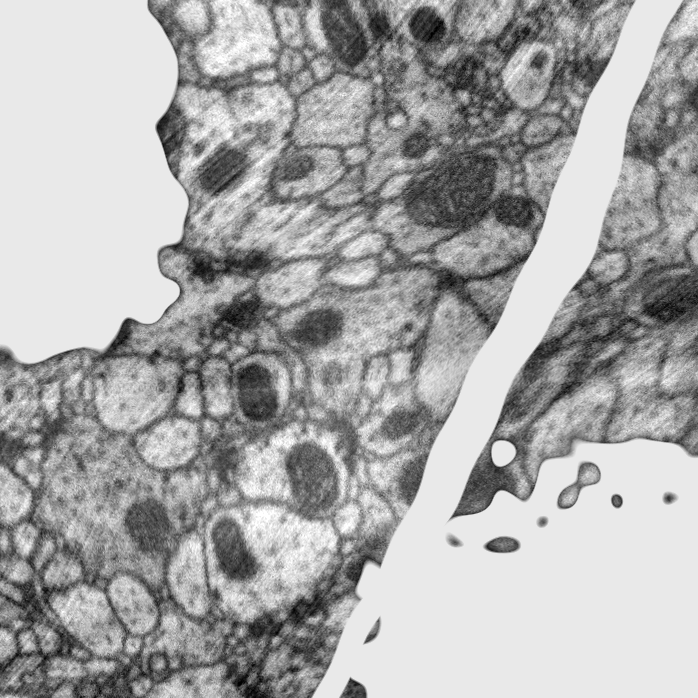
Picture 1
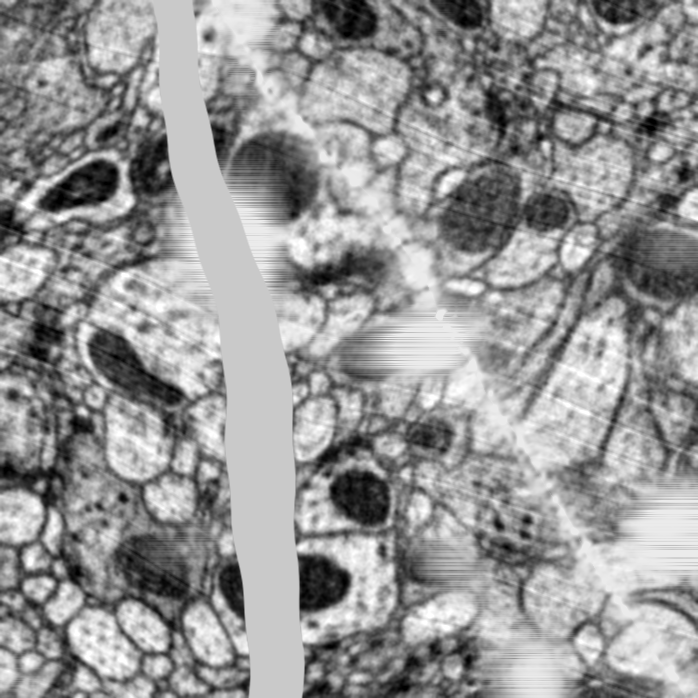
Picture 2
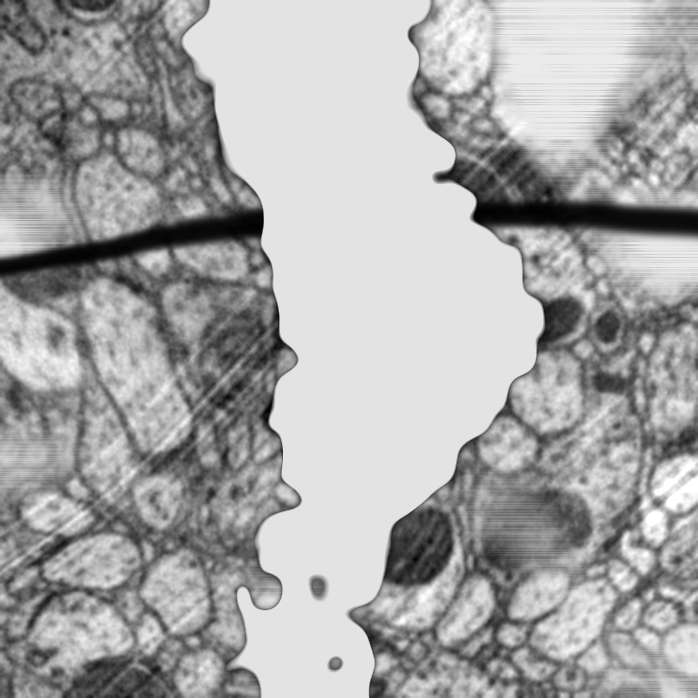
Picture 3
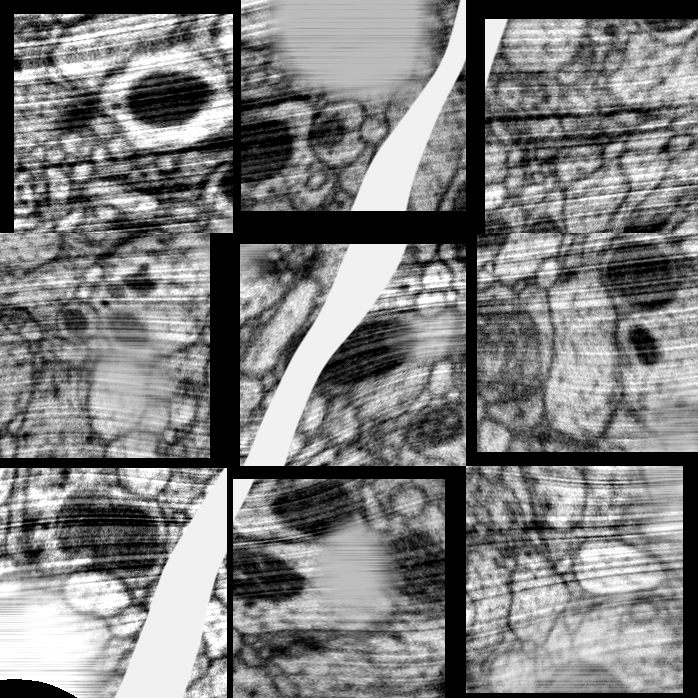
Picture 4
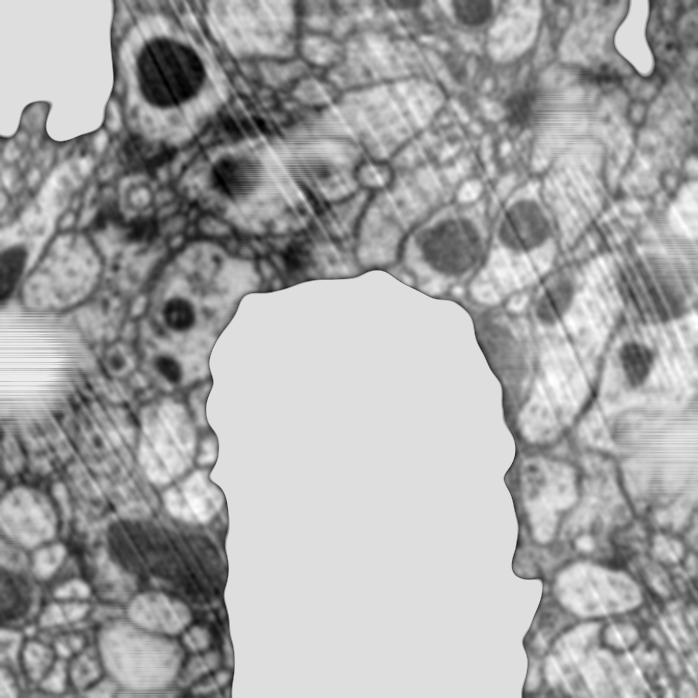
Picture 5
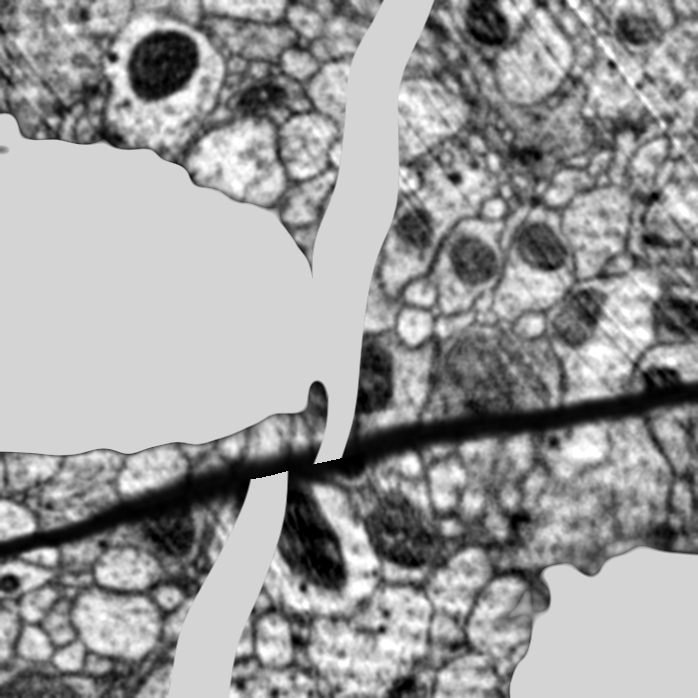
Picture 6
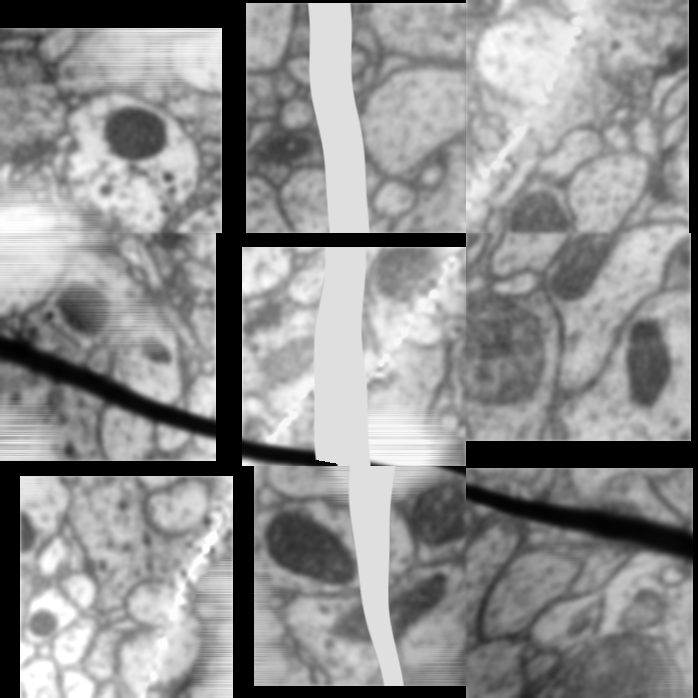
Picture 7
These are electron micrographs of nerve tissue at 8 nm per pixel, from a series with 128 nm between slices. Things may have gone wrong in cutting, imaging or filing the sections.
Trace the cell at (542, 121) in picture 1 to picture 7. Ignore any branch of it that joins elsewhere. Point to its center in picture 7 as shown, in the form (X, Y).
(582, 145)

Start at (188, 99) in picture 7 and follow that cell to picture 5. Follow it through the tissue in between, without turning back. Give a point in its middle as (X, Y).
(272, 73)

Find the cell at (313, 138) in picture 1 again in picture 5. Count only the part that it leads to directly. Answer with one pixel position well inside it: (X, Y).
(382, 116)

